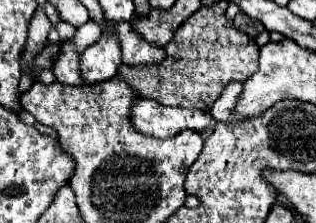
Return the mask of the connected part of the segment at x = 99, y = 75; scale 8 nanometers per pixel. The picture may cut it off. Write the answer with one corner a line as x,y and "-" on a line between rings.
103,27
101,39
81,55
81,75
85,83
99,83
111,79
122,64
121,59
122,53
116,33
112,27

